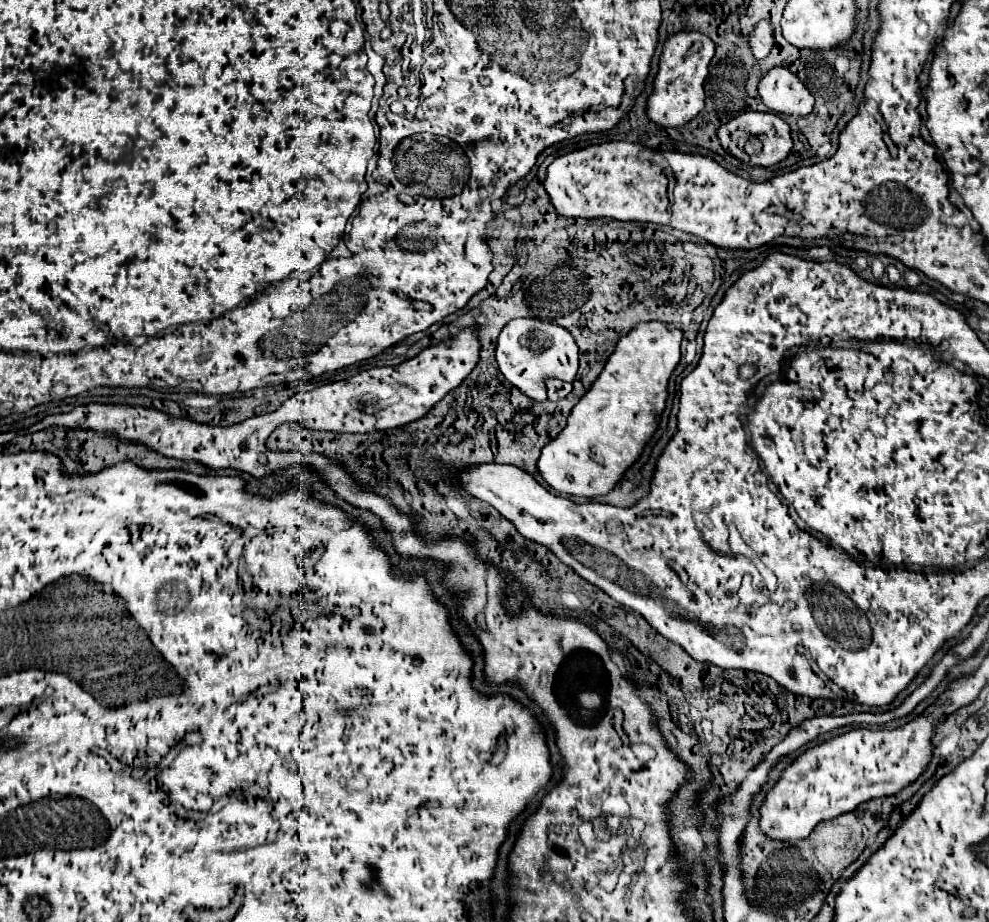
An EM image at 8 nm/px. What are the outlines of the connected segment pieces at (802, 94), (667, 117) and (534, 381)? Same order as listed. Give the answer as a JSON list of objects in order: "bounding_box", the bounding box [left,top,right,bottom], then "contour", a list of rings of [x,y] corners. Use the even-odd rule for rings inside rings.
[{"bounding_box":[759,67,815,115],"contour":[[[773,67],[759,81],[759,97],[769,111],[779,115],[809,115],[813,111],[815,99],[807,91],[807,87],[799,81],[795,73],[787,67]]]},{"bounding_box":[647,31,715,127],"contour":[[[681,31],[668,36],[661,61],[659,73],[655,77],[655,93],[647,101],[647,115],[655,123],[663,127],[683,127],[703,109],[703,81],[709,73],[709,61],[715,54],[715,45],[706,35],[697,31]],[[691,46],[699,47],[697,51],[689,51]]]},{"bounding_box":[497,319,579,401],"contour":[[[513,319],[503,327],[497,339],[497,363],[503,377],[533,401],[547,401],[547,391],[551,401],[561,401],[571,393],[571,383],[565,381],[573,381],[577,375],[579,349],[571,333],[555,323],[541,319]]]}]

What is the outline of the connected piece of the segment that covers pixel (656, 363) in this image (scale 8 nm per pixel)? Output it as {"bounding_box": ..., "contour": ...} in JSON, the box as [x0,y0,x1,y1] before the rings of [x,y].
{"bounding_box":[537,321,683,499],"contour":[[[659,321],[639,323],[635,329],[629,331],[629,335],[621,337],[597,381],[573,407],[567,427],[553,439],[553,445],[545,445],[541,451],[537,467],[549,487],[553,487],[561,495],[577,495],[589,499],[609,495],[617,487],[617,483],[641,457],[645,445],[657,431],[661,415],[667,407],[669,377],[679,365],[681,339],[683,335],[675,325],[665,325]]]}

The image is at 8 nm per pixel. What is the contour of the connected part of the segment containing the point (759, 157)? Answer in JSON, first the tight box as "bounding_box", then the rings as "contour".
{"bounding_box":[717,115,793,167],"contour":[[[739,115],[721,125],[717,137],[729,155],[739,161],[749,161],[753,167],[773,167],[781,163],[793,149],[791,129],[779,115]]]}

